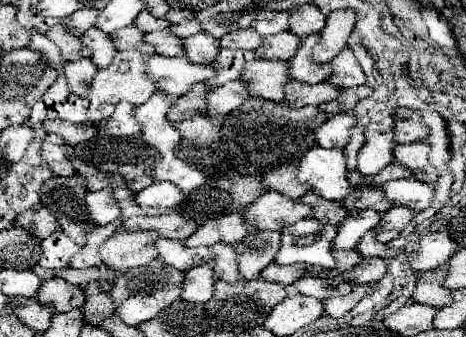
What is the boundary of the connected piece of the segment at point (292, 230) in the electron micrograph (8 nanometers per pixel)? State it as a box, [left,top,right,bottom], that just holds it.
[275,217,337,269]

